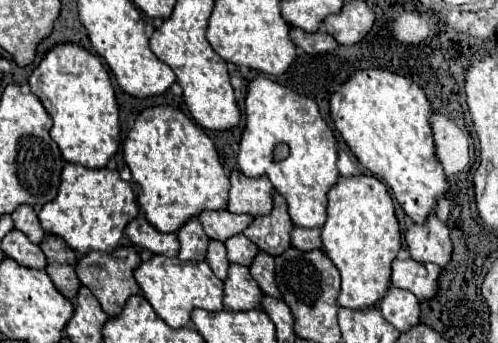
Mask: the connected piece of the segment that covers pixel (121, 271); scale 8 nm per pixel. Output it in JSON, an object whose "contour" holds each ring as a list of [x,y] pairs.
{"contour":[[[122,246],[114,254],[104,254],[104,252],[90,252],[78,262],[78,278],[84,286],[92,290],[92,294],[98,298],[102,310],[110,316],[116,318],[120,316],[126,300],[134,294],[140,292],[138,282],[134,280],[134,270],[140,266],[140,256],[132,246]]]}

